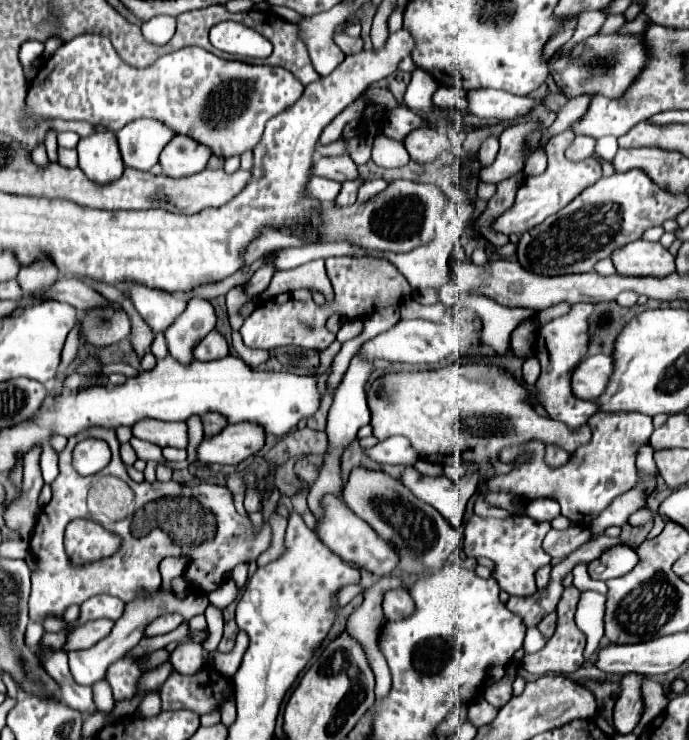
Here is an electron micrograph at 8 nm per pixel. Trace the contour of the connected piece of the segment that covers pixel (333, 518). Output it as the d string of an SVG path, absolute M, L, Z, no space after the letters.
M326 496L324 498L324 518L318 524L318 538L334 552L338 554L344 562L354 564L358 568L364 568L376 576L384 576L384 574L392 574L398 570L398 552L384 542L364 520L360 520L356 514L352 514L346 504L342 502L342 498L334 498L334 496Z

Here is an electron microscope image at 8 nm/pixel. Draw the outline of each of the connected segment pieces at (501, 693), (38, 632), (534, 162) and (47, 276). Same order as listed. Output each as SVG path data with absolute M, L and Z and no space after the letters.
M502 678L498 682L488 684L484 690L484 700L494 708L502 708L512 698L512 682L512 678Z
M29 623L26 628L26 644L28 646L36 646L40 642L40 638L42 638L44 632L45 630L41 623Z
M536 152L532 154L532 158L528 160L526 168L524 168L524 176L538 176L538 174L544 174L548 162L546 162L546 154L544 152Z
M40 258L38 262L30 262L30 266L24 266L18 272L18 280L26 294L52 284L56 280L56 276L58 276L58 268L54 266L54 262L50 262L46 258Z

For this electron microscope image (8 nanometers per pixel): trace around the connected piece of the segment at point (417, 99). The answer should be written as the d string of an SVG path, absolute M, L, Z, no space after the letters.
M414 70L412 72L412 82L408 84L408 90L404 94L404 106L422 112L422 114L434 114L440 108L432 104L432 94L434 94L434 78L426 74L426 70Z

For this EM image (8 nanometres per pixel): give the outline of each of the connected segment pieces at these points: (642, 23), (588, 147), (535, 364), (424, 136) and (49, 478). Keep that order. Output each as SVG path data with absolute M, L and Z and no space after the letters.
M638 14L632 22L628 22L626 26L622 26L620 32L644 32L648 24L650 24L650 18L646 18L644 14Z
M576 136L574 144L566 150L566 156L572 160L580 160L580 158L588 158L594 154L596 148L596 140L590 136Z
M532 356L525 361L522 365L522 378L526 385L533 386L540 375L540 364L536 356Z
M418 128L406 136L404 146L412 160L426 164L448 148L448 136L432 128Z
M46 446L40 456L40 468L46 484L52 484L58 476L58 454L52 450L52 446Z

